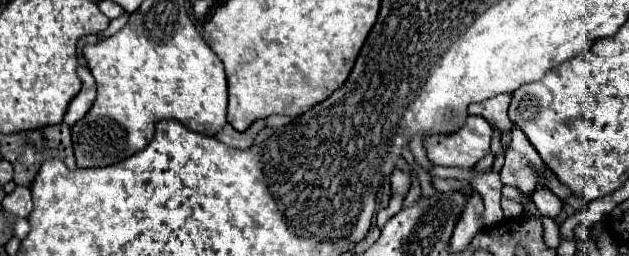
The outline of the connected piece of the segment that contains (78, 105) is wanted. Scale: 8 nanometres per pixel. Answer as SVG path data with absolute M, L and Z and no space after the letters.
M78 65L78 77L82 79L82 89L72 99L72 103L68 107L68 113L64 115L66 125L74 125L76 121L80 121L90 111L90 107L92 107L92 103L96 99L96 83L94 83L94 77L90 75L88 67Z

